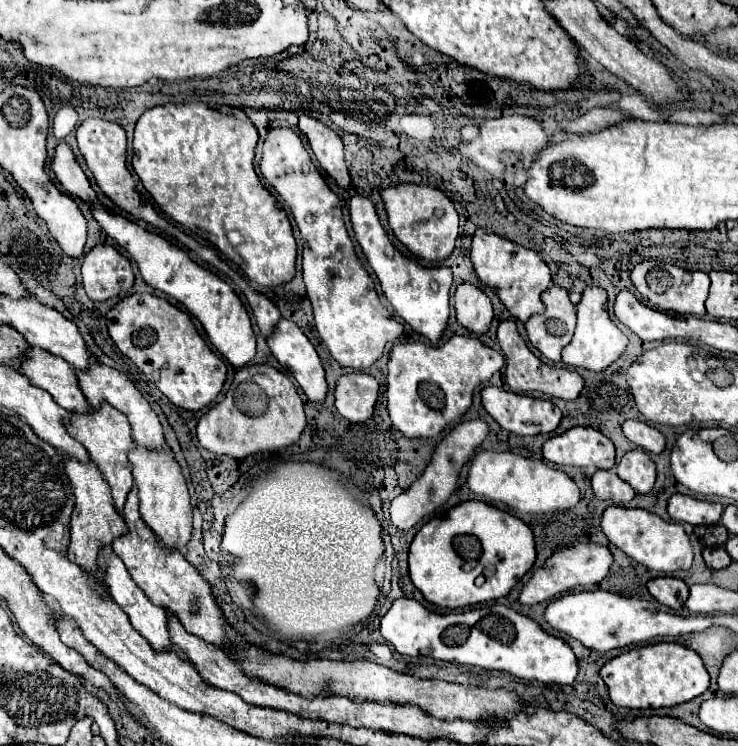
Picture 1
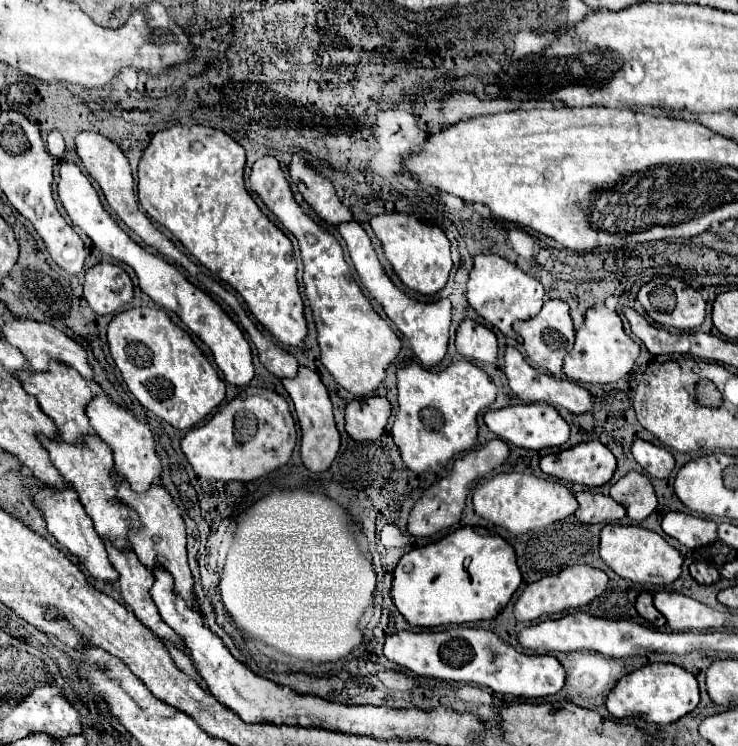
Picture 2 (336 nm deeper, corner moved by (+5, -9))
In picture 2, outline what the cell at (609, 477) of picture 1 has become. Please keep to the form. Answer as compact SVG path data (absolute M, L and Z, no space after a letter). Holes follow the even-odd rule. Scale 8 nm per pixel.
M581 491L575 497L579 501L579 509L575 511L575 517L581 523L609 523L625 517L625 509L609 495Z

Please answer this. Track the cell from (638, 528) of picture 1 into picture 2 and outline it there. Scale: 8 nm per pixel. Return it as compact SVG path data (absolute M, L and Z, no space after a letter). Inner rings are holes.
M605 525L601 529L601 559L623 579L635 583L669 585L681 575L683 557L661 535L639 525Z

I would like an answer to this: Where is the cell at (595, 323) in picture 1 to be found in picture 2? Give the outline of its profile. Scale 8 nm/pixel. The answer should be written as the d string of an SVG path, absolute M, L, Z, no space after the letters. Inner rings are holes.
M591 307L583 325L575 329L575 345L565 357L563 373L577 383L615 383L631 371L637 357L639 345L625 335L619 315L607 307Z

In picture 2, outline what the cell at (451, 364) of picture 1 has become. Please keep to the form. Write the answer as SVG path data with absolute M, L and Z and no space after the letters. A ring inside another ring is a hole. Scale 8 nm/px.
M465 359L451 363L439 373L429 371L417 363L401 367L397 369L397 387L399 387L399 393L397 393L399 411L395 415L391 435L395 445L401 451L403 463L415 473L439 471L453 459L453 455L469 451L477 443L477 413L495 401L495 391L497 391L489 375Z

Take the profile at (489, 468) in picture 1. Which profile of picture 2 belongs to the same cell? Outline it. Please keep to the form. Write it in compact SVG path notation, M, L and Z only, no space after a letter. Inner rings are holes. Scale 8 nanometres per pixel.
M497 473L479 489L475 489L473 509L479 517L511 533L527 533L569 517L577 509L577 499L565 485L557 481L541 479L529 473Z

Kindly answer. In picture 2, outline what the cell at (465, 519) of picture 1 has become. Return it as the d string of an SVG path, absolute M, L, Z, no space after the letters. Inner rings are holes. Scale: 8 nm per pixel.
M461 527L435 543L411 549L409 553L405 553L399 559L393 575L395 577L393 577L391 597L393 597L395 607L401 611L401 615L411 625L421 625L421 627L437 627L437 625L493 619L499 611L505 609L511 595L521 585L521 571L517 567L515 549L501 535L497 535L497 533L479 535L473 531L473 527ZM467 557L471 559L473 573L465 571L465 567L463 567L463 561Z

